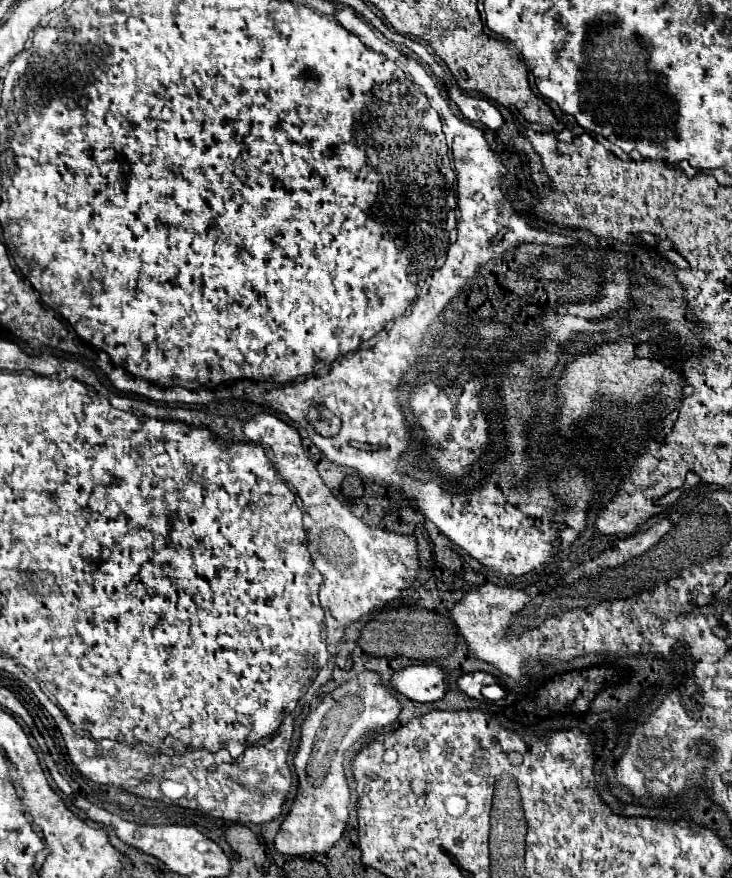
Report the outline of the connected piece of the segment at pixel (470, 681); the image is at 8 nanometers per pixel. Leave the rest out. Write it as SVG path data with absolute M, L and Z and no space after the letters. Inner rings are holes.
M471 672L471 674L465 674L457 680L459 690L465 692L469 698L475 698L475 700L483 700L481 688L487 684L497 684L497 678L487 674L487 672Z

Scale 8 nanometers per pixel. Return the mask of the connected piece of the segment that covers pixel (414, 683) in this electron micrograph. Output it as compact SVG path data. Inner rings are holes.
M407 666L393 674L391 678L393 688L409 700L415 702L435 702L443 698L445 686L445 672L437 666Z

